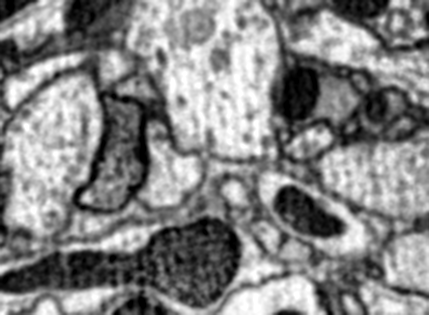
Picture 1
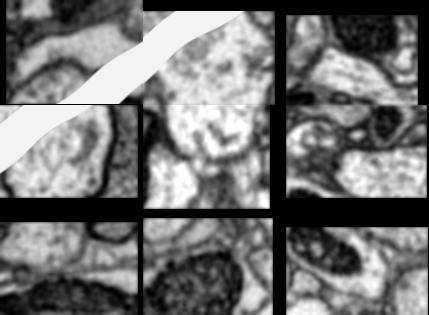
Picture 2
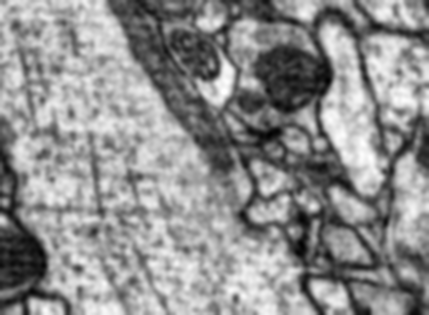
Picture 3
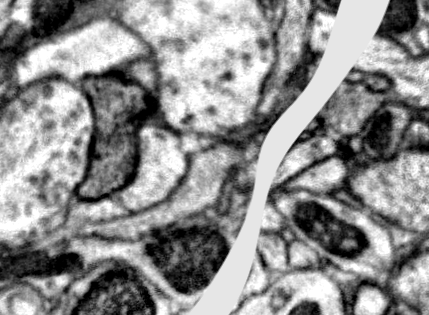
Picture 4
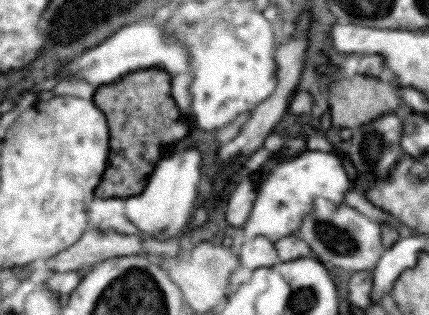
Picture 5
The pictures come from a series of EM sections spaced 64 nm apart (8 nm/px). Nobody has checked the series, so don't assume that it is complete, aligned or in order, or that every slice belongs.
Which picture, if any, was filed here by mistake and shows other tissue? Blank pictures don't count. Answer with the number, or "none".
3

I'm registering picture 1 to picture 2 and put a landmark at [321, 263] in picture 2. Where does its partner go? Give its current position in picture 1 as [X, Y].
[311, 233]

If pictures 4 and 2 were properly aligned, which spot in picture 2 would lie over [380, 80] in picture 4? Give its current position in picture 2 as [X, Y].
[369, 104]

